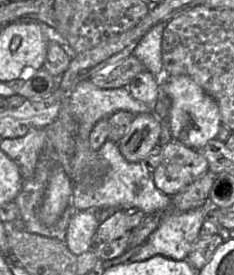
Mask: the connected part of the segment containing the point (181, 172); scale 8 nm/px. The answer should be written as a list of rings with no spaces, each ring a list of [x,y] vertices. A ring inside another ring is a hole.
[[[171,140],[163,146],[162,160],[152,177],[156,187],[172,197],[208,170],[209,163],[200,152]]]

